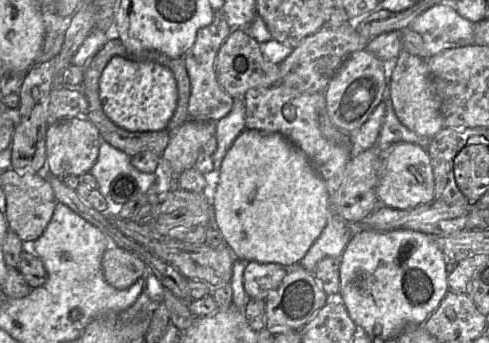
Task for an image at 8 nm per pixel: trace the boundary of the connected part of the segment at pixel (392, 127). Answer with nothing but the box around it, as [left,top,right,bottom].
[373,85,431,153]

